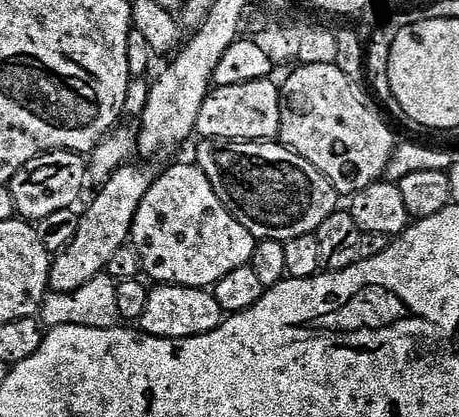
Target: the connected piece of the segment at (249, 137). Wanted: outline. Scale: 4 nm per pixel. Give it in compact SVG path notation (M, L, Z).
M264 79L261 81L250 81L249 83L237 83L236 85L230 85L229 87L212 88L205 99L205 103L201 107L201 115L199 116L196 125L198 136L203 139L214 139L217 141L269 141L278 138L279 124L281 123L281 103L279 102L281 89L278 84L274 85L273 82L274 80Z

